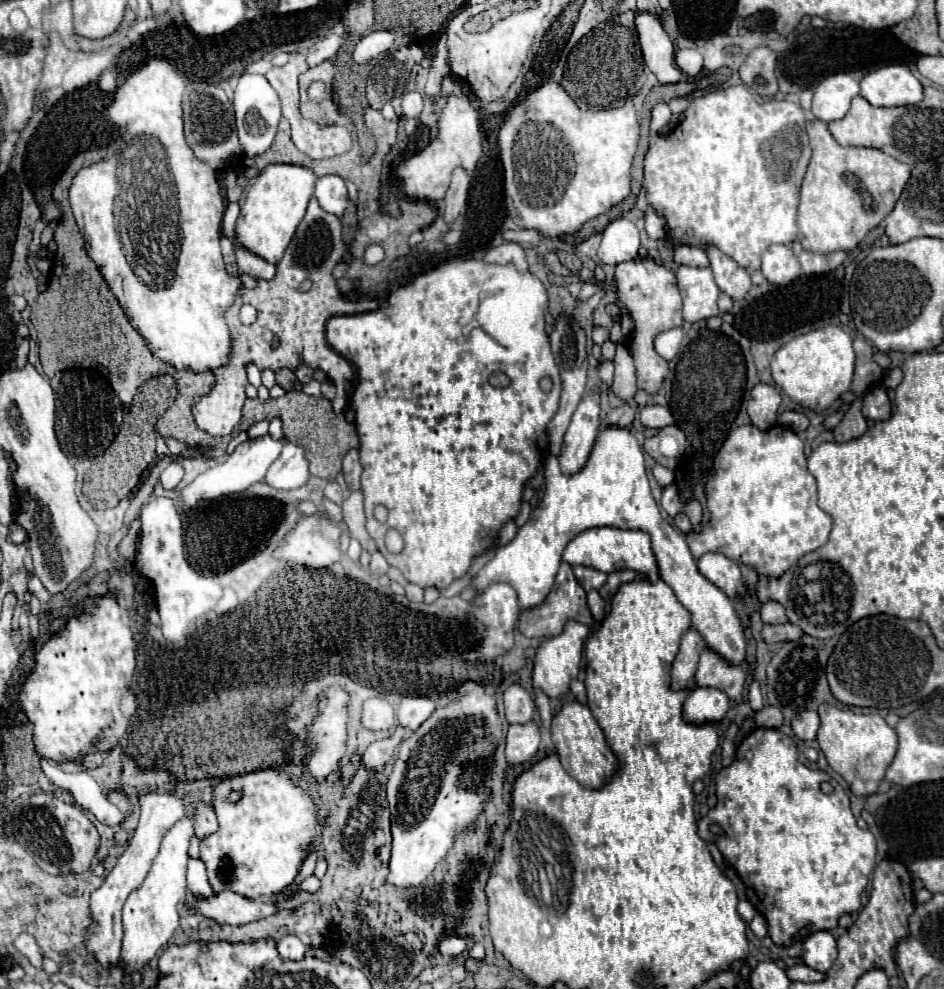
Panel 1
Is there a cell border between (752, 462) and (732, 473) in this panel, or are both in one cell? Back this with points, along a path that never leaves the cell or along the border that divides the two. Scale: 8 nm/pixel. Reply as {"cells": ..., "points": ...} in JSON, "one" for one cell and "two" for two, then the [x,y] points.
{"cells":"one","points":[[742,467]]}

